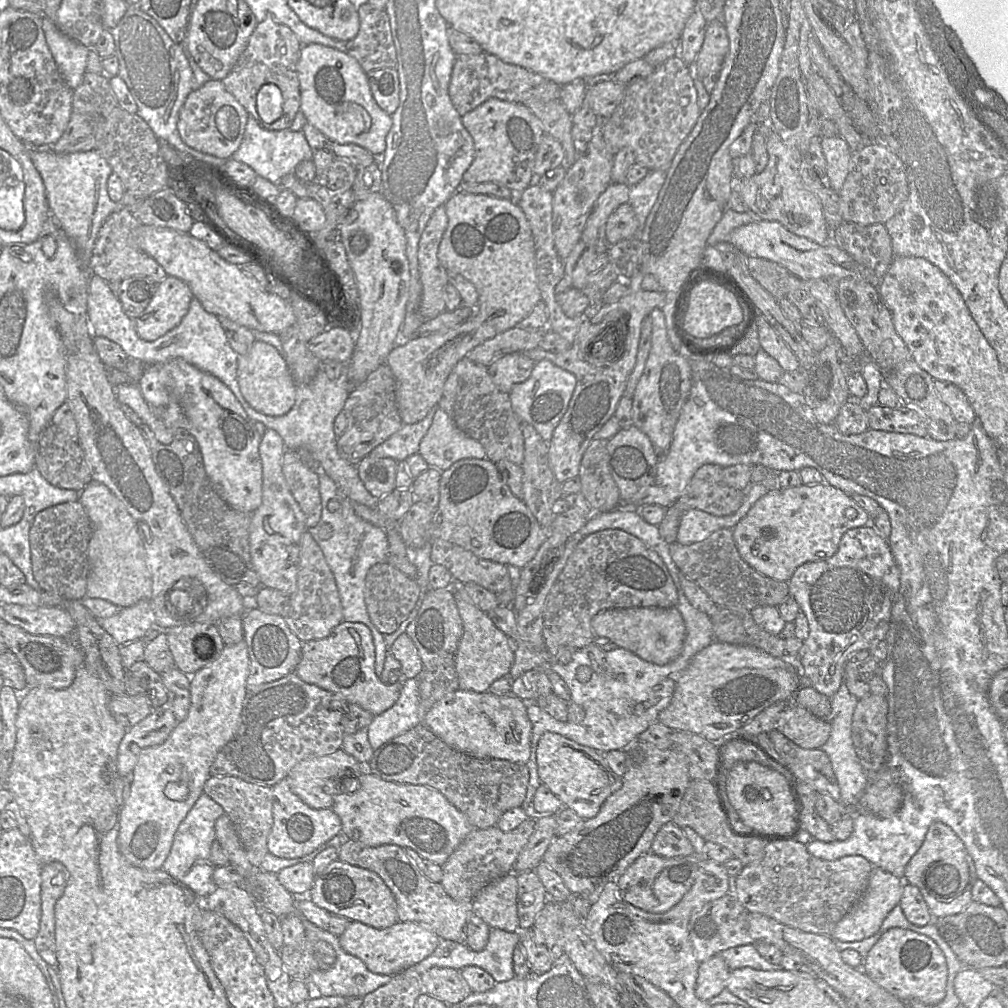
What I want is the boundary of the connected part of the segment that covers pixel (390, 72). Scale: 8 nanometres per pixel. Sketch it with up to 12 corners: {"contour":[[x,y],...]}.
{"contour":[[396,68],[367,72],[373,98],[392,115],[400,101]]}

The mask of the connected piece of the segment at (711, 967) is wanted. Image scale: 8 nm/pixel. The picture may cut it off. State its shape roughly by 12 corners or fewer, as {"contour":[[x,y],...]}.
{"contour":[[718,954],[701,962],[695,987],[707,1002],[726,988],[730,971]]}

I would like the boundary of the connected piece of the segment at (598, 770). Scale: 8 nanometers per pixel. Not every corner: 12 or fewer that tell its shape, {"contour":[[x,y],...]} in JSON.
{"contour":[[553,732],[542,783],[583,820],[622,787],[605,753]]}

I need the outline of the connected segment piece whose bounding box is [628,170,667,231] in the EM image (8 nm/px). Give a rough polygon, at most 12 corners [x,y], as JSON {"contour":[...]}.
{"contour":[[649,170],[630,186],[629,201],[643,230],[667,172]]}

